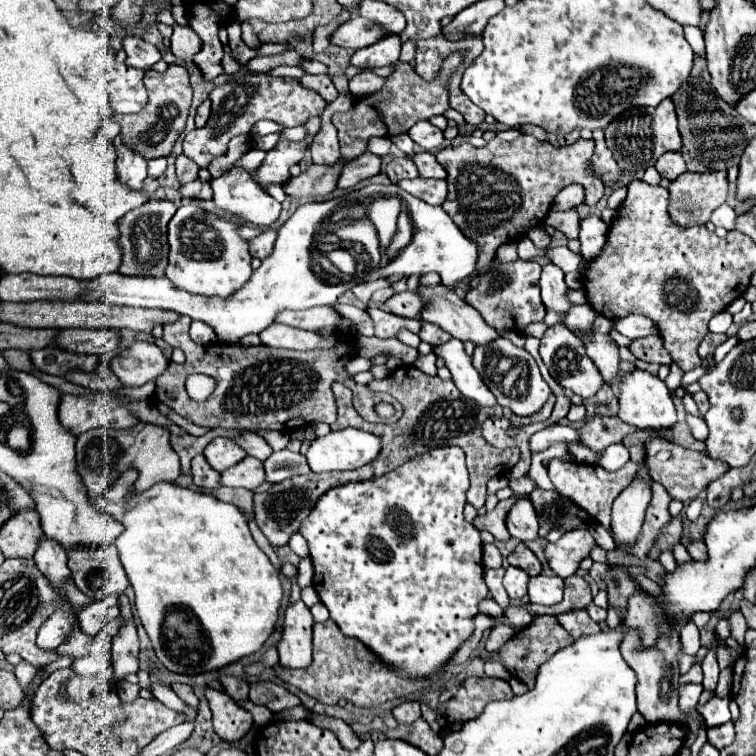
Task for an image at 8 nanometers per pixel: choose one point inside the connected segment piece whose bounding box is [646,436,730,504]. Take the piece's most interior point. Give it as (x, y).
(684, 473)

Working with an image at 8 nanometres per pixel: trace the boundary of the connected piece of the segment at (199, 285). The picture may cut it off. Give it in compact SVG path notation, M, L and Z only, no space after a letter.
M196 204L178 208L168 226L168 242L170 262L164 276L170 278L180 290L206 298L228 298L228 294L238 292L252 276L248 244L236 234L236 224L204 212Z

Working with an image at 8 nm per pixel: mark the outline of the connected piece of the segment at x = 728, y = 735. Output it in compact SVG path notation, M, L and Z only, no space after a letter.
M726 722L716 728L708 728L708 742L714 744L718 750L728 746L734 740L734 722Z

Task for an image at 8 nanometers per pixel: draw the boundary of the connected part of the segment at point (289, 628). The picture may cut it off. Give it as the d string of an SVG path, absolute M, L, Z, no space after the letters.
M302 600L286 608L282 638L278 642L282 666L306 668L312 662L312 624L312 614Z

